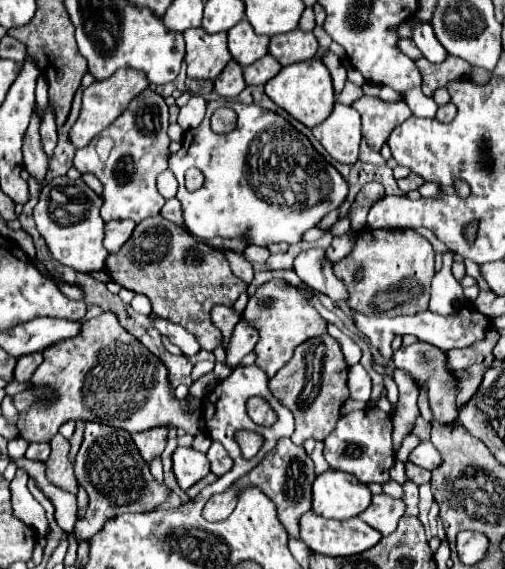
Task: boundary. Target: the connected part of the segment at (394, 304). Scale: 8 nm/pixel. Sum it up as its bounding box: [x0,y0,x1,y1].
[334,230,434,316]

